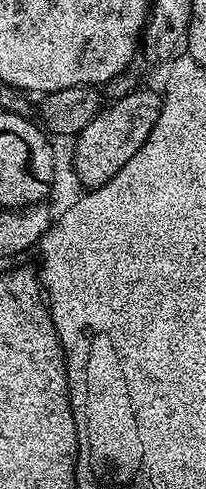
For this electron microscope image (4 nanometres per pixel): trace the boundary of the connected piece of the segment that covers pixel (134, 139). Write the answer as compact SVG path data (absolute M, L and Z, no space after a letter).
M139 87L127 97L103 107L88 126L73 141L74 144L74 172L78 180L83 184L83 189L93 190L104 186L144 146L148 134L152 134L152 126L156 126L156 118L160 118L162 109L161 95L156 91L149 92L148 89Z

